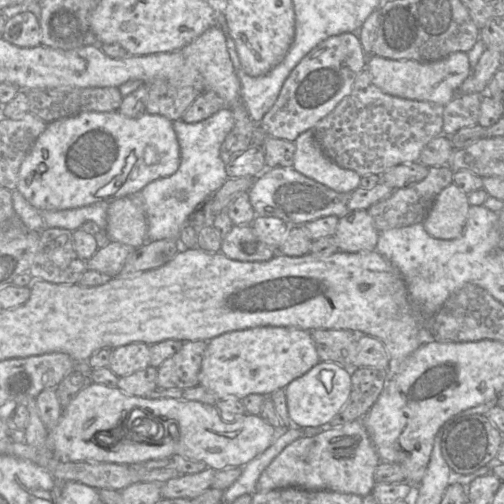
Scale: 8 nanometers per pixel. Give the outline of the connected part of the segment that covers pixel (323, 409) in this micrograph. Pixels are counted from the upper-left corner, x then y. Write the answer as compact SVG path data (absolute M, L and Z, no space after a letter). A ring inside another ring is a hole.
M320 361L306 374L296 378L284 388L292 425L306 429L327 424L344 407L351 388L351 369L335 362Z

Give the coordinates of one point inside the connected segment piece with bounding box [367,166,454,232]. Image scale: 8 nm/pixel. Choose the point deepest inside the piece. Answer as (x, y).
(409, 205)

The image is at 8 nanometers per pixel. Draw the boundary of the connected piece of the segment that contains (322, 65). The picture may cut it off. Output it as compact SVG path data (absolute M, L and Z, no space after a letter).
M345 32L322 41L292 69L275 103L257 125L269 136L295 141L351 92L356 77L366 67L367 58L356 33Z

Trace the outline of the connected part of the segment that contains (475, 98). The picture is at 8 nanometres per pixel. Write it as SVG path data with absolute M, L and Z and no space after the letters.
M484 93L457 94L444 106L443 133L451 136L458 130L478 124Z

